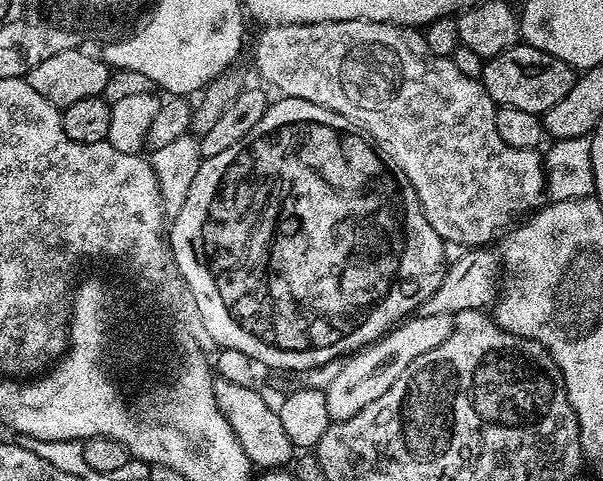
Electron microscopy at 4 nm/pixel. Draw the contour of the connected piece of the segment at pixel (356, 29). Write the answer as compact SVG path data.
M367 19L320 21L319 23L272 23L263 26L261 30L262 32L258 35L258 44L254 47L254 63L258 66L259 73L283 96L312 101L312 105L332 109L358 124L359 128L373 140L383 156L397 168L401 175L408 177L412 189L416 189L416 197L424 209L424 217L428 217L428 225L432 225L432 229L436 229L436 233L447 244L459 243L462 249L478 249L483 245L490 245L494 234L496 234L496 239L499 232L511 226L510 218L513 215L525 216L543 202L546 190L543 156L537 150L521 151L512 149L512 145L504 145L500 133L496 133L496 104L492 101L492 97L488 97L482 82L472 77L464 77L464 73L456 69L456 65L450 58L445 59L432 53L432 49L428 49L425 34L421 30L413 27L400 27L397 23L377 23Z

